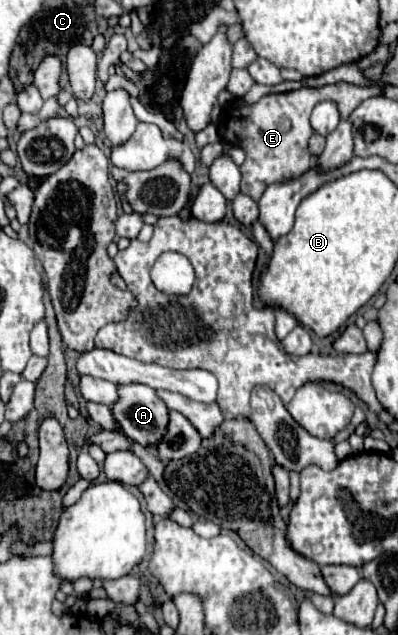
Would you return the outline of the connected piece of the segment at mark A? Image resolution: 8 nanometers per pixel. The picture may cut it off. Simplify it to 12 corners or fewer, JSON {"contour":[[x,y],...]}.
{"contour":[[143,383],[117,385],[117,425],[143,447],[161,441],[167,407]]}

